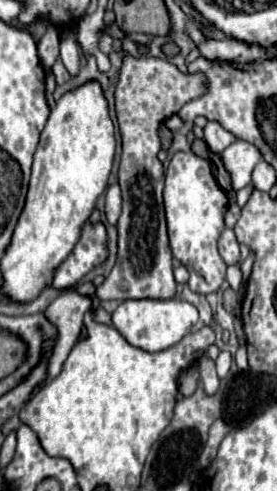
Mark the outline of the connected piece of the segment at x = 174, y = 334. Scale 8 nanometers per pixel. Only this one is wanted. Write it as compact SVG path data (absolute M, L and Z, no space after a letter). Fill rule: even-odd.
M149 298L147 300L125 300L111 314L113 328L131 346L137 346L147 352L161 352L161 350L177 344L189 332L189 328L197 322L197 318L199 318L197 308L193 304L177 300L177 298L173 298L173 300L149 300Z

